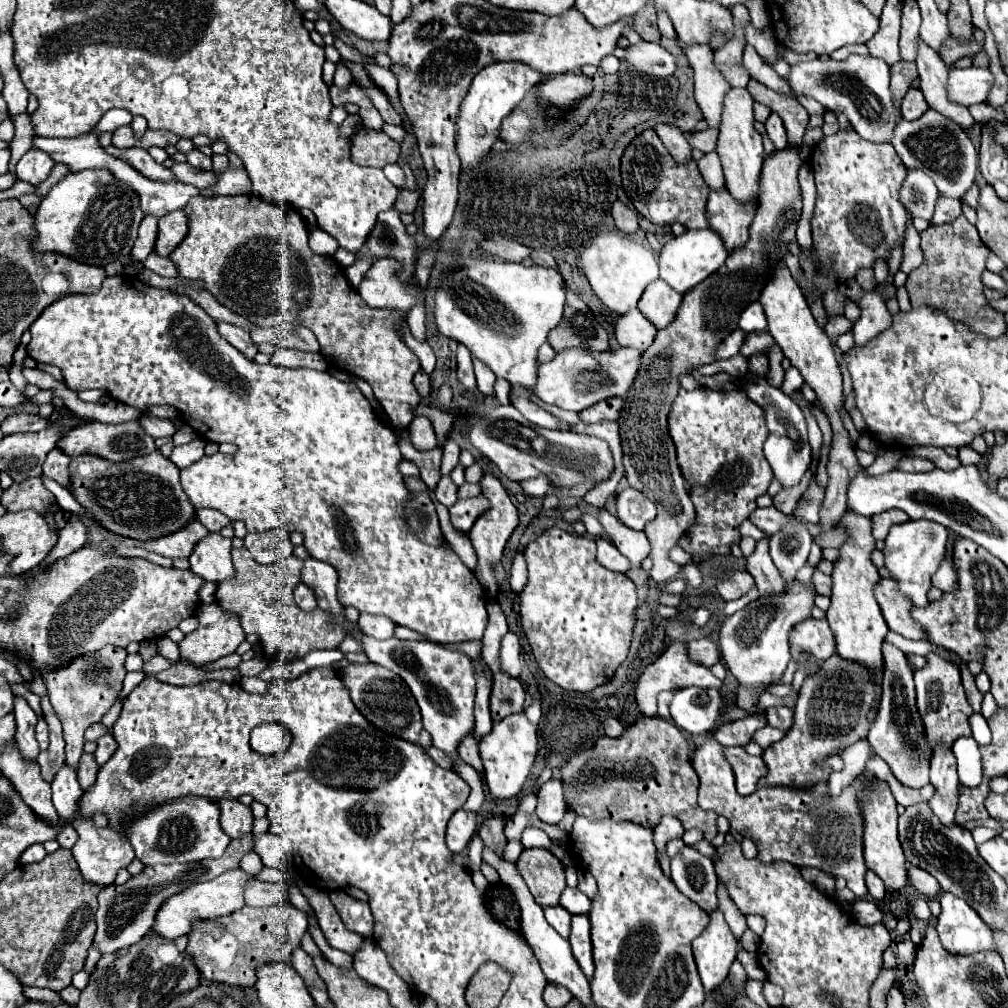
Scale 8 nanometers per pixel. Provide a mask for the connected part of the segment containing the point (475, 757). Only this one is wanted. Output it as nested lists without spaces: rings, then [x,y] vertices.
[[[468,735],[468,737],[460,743],[458,753],[460,753],[460,757],[462,757],[468,765],[472,765],[478,773],[484,771],[482,761],[480,761],[480,755],[478,755],[478,743],[476,743],[476,739],[472,739],[472,735]]]

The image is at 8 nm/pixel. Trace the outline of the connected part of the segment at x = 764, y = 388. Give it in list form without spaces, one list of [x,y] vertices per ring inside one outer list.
[[[746,375],[744,381],[744,393],[748,399],[752,399],[758,407],[764,411],[766,427],[770,431],[766,443],[764,443],[764,457],[770,463],[774,475],[780,479],[782,487],[794,487],[800,483],[802,475],[810,467],[810,445],[808,445],[808,429],[806,429],[806,417],[802,409],[780,389],[768,385],[764,377]]]

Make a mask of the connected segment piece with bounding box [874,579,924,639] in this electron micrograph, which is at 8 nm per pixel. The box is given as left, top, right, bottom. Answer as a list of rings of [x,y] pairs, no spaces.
[[[882,579],[876,585],[874,595],[880,603],[880,609],[884,613],[890,631],[900,633],[906,639],[924,639],[924,631],[920,631],[920,627],[912,623],[910,611],[914,605],[910,605],[908,599],[904,599],[904,595],[896,591],[896,583],[892,583],[892,579]]]

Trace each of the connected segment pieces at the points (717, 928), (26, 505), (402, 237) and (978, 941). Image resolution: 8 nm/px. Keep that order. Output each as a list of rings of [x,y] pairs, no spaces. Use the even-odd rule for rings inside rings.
[[[720,909],[710,913],[710,923],[702,935],[692,941],[692,951],[704,989],[710,993],[726,979],[738,951],[738,941],[726,925]]]
[[[40,477],[28,479],[24,483],[12,483],[12,487],[8,491],[4,491],[2,505],[8,511],[32,509],[32,511],[38,511],[38,513],[44,513],[44,511],[54,513],[58,509],[54,495],[44,487]]]
[[[392,207],[378,215],[378,223],[368,237],[368,249],[376,259],[392,257],[404,265],[402,275],[410,275],[416,261],[416,243],[414,237],[406,233],[400,213]]]
[[[940,893],[942,913],[938,917],[938,935],[944,949],[952,955],[974,955],[980,951],[996,951],[992,929],[976,915],[976,911],[952,893]]]

